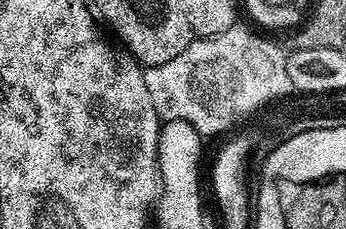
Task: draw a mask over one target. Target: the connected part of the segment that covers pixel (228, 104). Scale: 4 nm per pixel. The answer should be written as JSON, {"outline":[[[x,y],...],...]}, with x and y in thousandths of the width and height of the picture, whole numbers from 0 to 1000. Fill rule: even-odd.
{"outline":[[[676,105],[639,148],[529,210],[483,279],[428,293],[419,362],[454,502],[477,533],[552,541],[584,594],[627,594],[627,559],[659,572],[697,498],[728,502],[757,463],[827,424],[847,393],[841,332],[829,332],[827,223],[777,170],[786,162],[720,131]]]}

